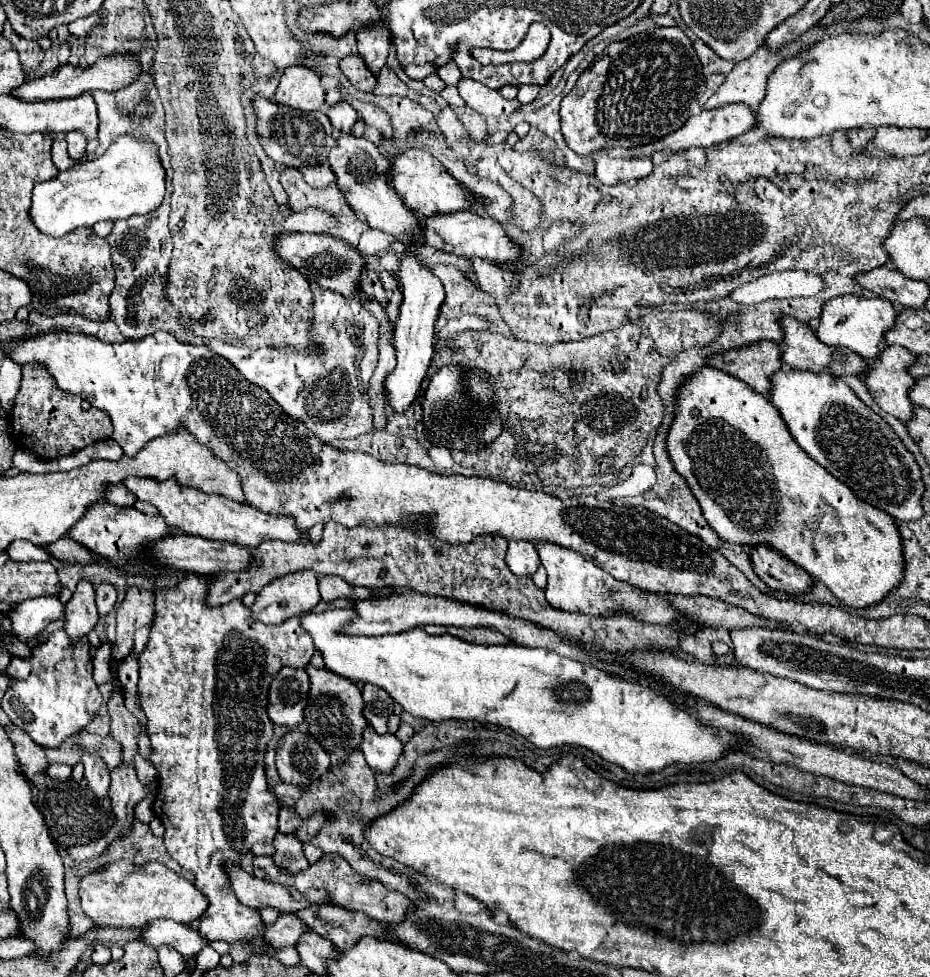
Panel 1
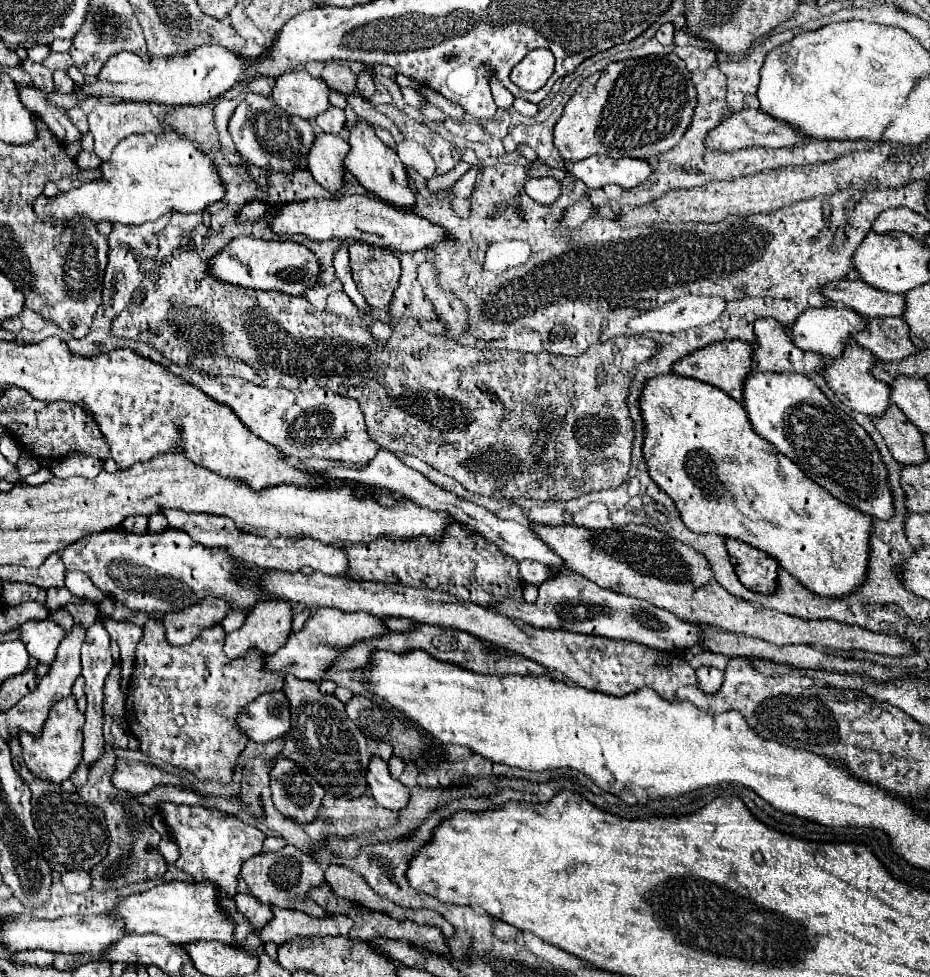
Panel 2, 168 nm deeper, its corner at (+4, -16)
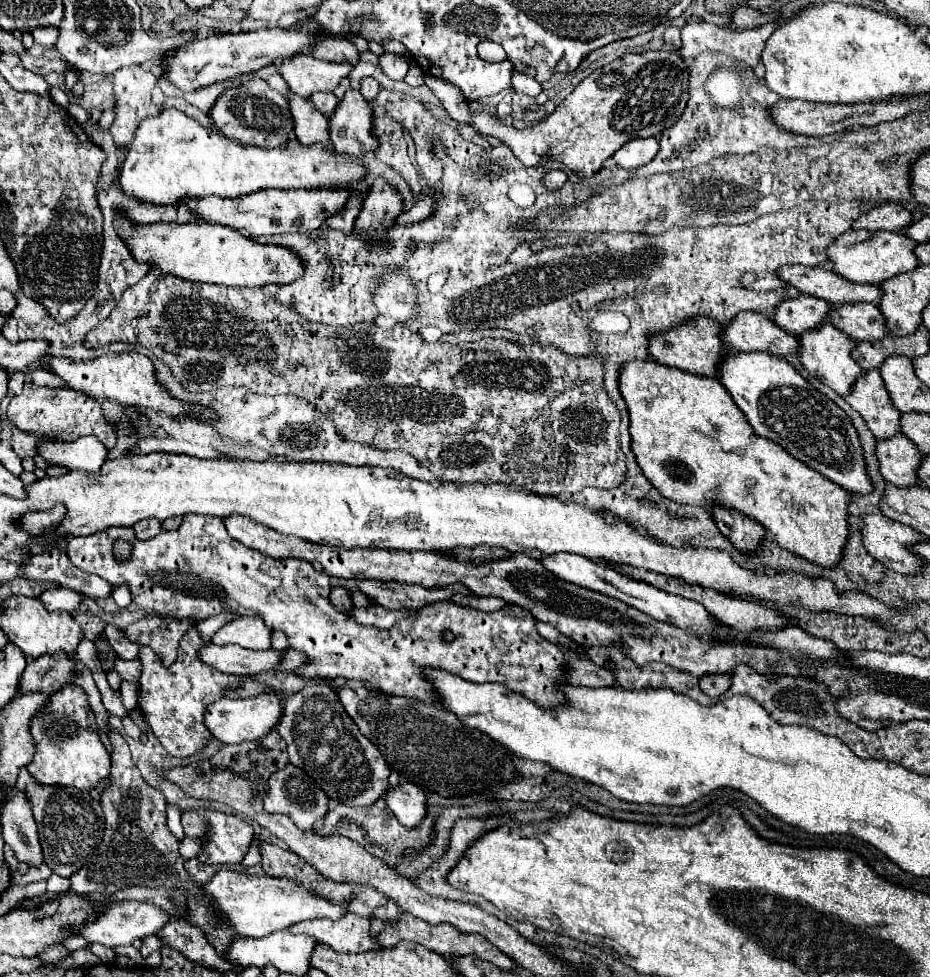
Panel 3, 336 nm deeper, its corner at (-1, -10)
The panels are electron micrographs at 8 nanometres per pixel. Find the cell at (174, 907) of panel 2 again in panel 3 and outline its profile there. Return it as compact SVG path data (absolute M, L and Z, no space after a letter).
M222 868L210 882L204 884L206 894L214 898L214 904L226 918L230 918L228 926L234 926L234 930L244 938L260 938L268 936L276 930L290 928L292 924L298 924L302 920L312 918L330 918L338 920L346 914L346 904L332 904L326 896L310 892L308 888L300 886L298 882L290 878L276 878L276 876L256 876L246 872L232 871Z

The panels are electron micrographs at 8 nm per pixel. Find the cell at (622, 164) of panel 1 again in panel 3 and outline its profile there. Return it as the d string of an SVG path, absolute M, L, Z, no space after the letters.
M636 138L626 142L612 158L622 168L636 168L650 162L658 154L658 140L656 138Z

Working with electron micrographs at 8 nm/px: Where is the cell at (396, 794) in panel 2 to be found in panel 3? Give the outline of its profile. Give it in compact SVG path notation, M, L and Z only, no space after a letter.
M404 782L398 790L386 792L386 804L406 828L418 828L426 816L426 794L412 782Z

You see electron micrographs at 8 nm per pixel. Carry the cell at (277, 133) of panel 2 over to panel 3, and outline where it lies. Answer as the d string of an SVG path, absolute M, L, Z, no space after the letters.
M252 78L248 82L242 82L236 88L228 88L226 92L222 92L222 96L210 108L210 118L224 136L234 138L242 144L274 148L294 136L288 98L282 92L272 90L260 78Z

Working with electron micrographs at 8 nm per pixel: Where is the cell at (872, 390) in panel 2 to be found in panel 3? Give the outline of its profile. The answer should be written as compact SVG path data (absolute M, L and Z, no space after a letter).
M822 322L816 330L806 330L804 334L800 334L798 342L800 342L798 360L812 376L816 376L824 386L832 388L840 396L850 392L854 378L858 378L858 374L862 374L862 368L850 358L850 350L854 348L852 338L848 338L846 334L842 334L838 328L830 326L828 322Z

